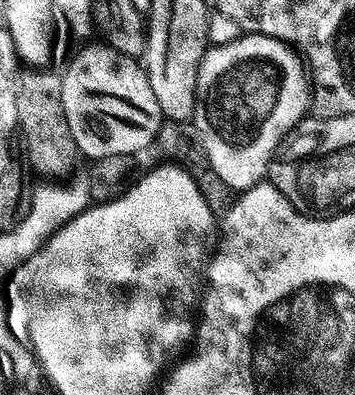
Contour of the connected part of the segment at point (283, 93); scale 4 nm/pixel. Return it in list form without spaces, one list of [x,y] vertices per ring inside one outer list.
[[[242,35],[240,38],[233,40],[230,43],[218,43],[210,46],[205,52],[205,56],[201,59],[201,64],[197,70],[197,84],[195,85],[195,105],[193,106],[193,117],[191,120],[192,130],[195,132],[195,138],[209,162],[209,167],[214,173],[222,179],[229,187],[230,192],[240,193],[246,191],[249,183],[252,187],[266,178],[269,170],[269,164],[273,162],[277,148],[281,146],[283,140],[296,128],[297,124],[306,118],[308,103],[311,99],[311,87],[307,82],[307,71],[303,66],[302,60],[297,60],[298,52],[294,50],[287,42],[282,42],[279,39],[272,39],[267,35]]]

